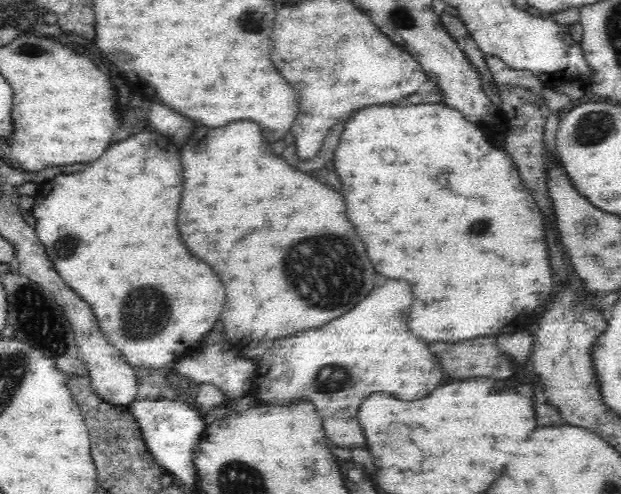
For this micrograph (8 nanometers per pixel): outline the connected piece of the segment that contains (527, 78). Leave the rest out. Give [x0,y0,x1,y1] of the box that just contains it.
[482,53,562,110]

